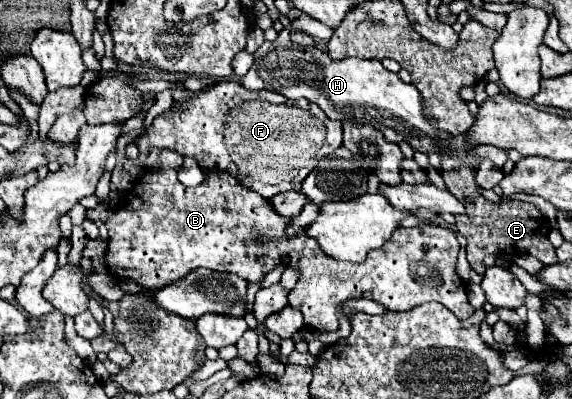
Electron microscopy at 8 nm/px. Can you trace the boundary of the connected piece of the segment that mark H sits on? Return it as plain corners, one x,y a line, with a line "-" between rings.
282,29
276,41
266,41
256,49
254,63
240,81
248,89
276,91
288,99
304,97
316,103
330,119
372,125
382,131
388,141
408,141
414,151
426,155
436,153
452,159
478,159
474,157
474,145
466,139
466,133
450,135
436,129
434,119
424,111
420,91
412,83
404,83
396,73
384,69
380,61
358,57
334,61
318,47
302,47
292,43
288,29

